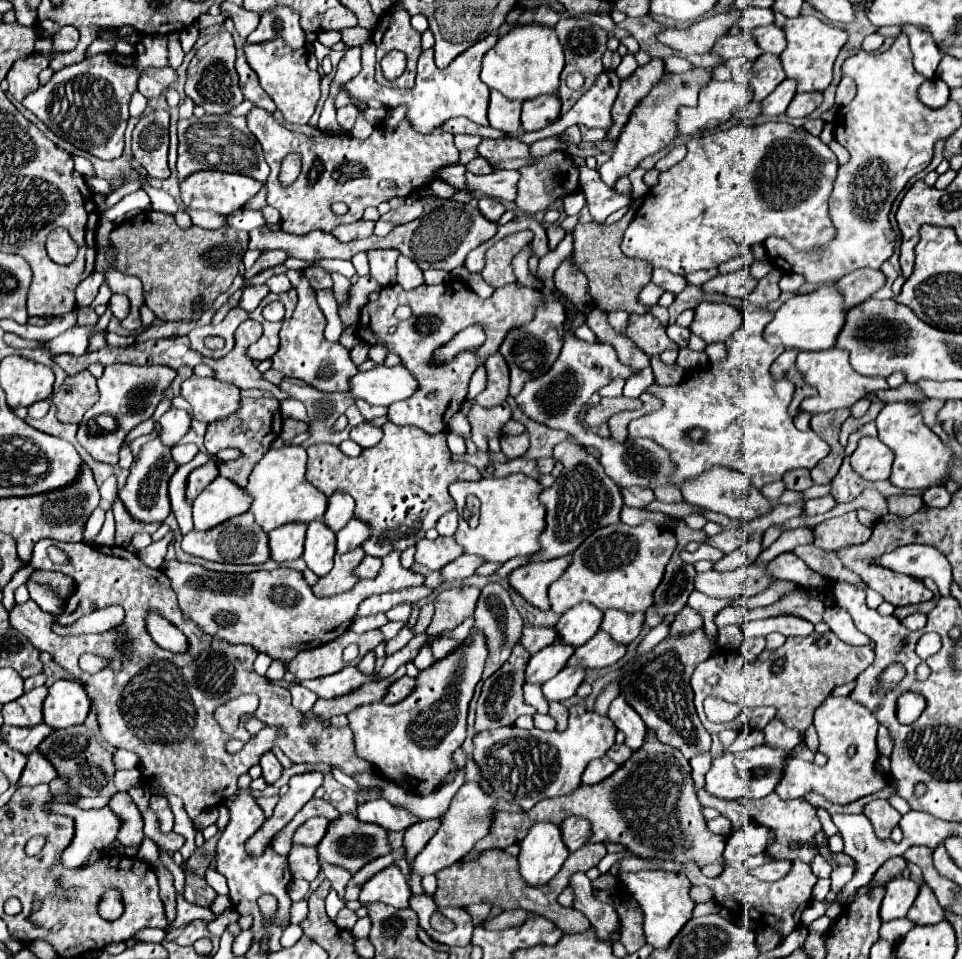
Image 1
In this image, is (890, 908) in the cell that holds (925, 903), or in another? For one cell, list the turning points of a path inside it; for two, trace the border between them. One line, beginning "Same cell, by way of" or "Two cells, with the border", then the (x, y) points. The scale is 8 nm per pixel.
Two cells, with the border (906, 918), (909, 909), (913, 906), (913, 903), (915, 902), (917, 895), (919, 894), (920, 886)

